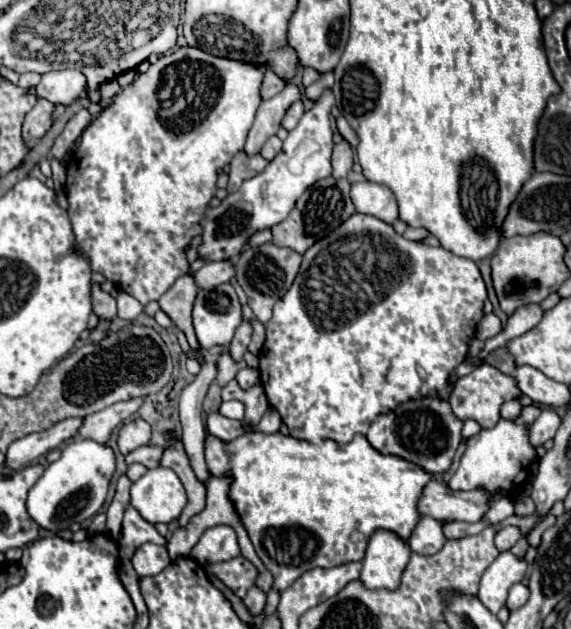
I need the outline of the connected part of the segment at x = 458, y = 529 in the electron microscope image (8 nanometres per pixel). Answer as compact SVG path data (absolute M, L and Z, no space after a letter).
M445 521L443 523L443 535L445 535L445 539L453 541L453 539L477 535L483 527L485 527L485 523L473 523L473 525L469 525L469 523L461 523L461 521Z

